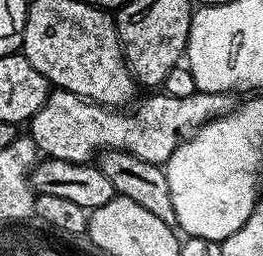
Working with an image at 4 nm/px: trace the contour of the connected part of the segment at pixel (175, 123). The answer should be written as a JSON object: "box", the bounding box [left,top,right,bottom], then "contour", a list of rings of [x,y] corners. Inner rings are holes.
{"box":[28,90,236,165],"contour":[[[51,90],[49,97],[44,101],[44,105],[40,105],[38,112],[28,121],[29,138],[34,140],[34,144],[38,146],[39,152],[43,156],[60,161],[89,163],[103,151],[127,151],[149,163],[165,165],[172,157],[172,153],[176,153],[176,149],[184,140],[190,138],[208,121],[228,114],[236,105],[235,96],[229,91],[208,93],[197,90],[192,97],[172,97],[165,93],[147,95],[150,96],[143,103],[135,102],[133,104],[133,107],[135,106],[134,111],[130,111],[131,109],[118,110],[112,107],[101,107],[98,103],[81,99],[80,96],[71,91]]]}

